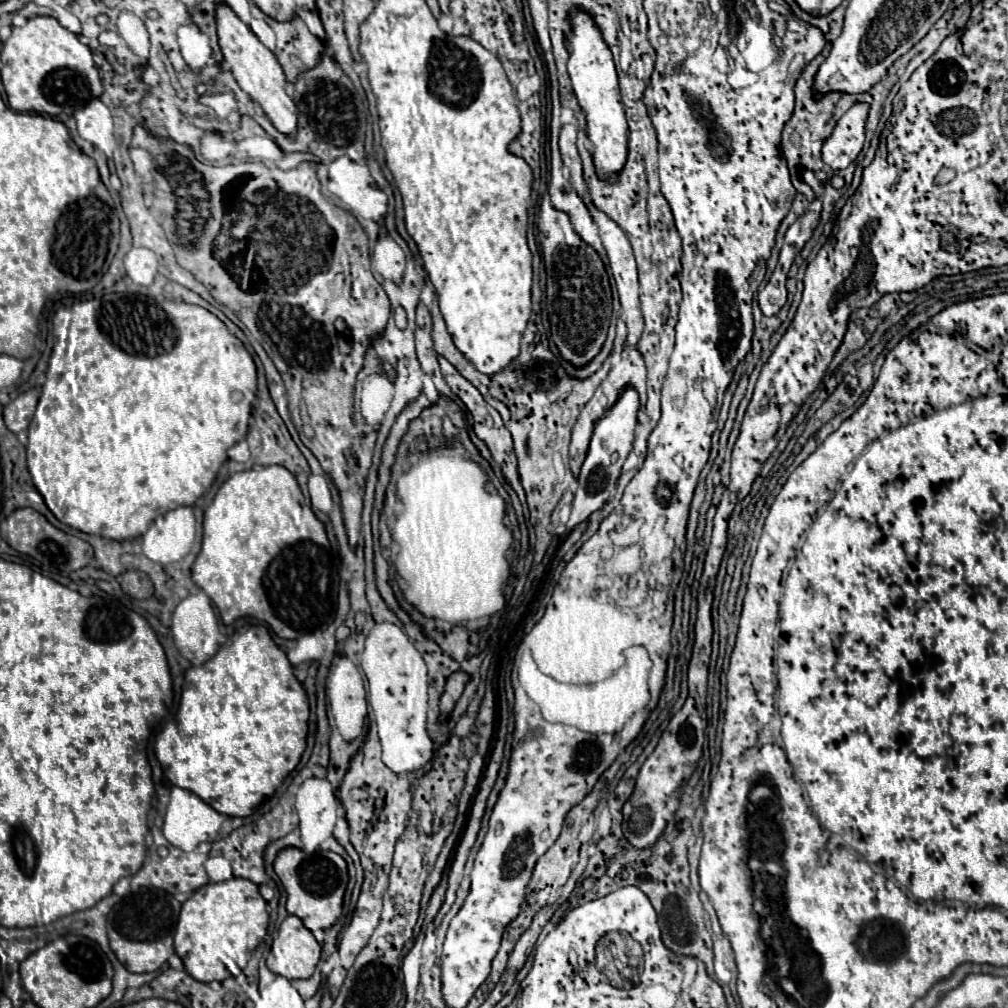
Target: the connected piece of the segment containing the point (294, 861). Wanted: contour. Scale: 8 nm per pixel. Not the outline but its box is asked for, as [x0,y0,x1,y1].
[275,849,347,931]

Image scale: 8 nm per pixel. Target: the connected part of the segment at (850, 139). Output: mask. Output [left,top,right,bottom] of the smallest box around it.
[823,103,869,169]

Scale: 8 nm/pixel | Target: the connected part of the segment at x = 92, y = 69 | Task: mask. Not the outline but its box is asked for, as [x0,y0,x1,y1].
[1,15,103,117]

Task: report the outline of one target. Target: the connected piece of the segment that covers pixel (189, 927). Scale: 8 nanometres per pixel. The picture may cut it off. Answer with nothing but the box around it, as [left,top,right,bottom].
[173,877,269,983]

